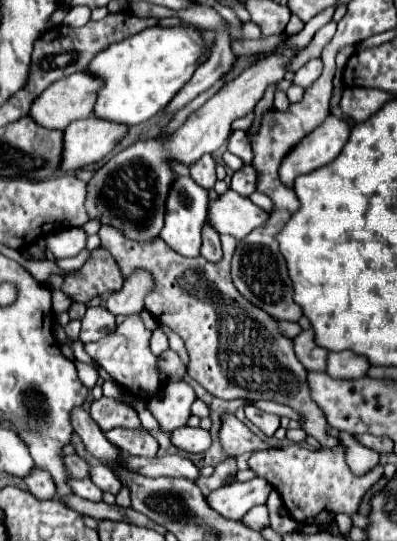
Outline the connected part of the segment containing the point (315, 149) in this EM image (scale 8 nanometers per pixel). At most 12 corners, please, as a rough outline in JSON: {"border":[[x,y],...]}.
{"border":[[329,115],[279,169],[295,177],[331,163],[349,139],[349,123]]}

